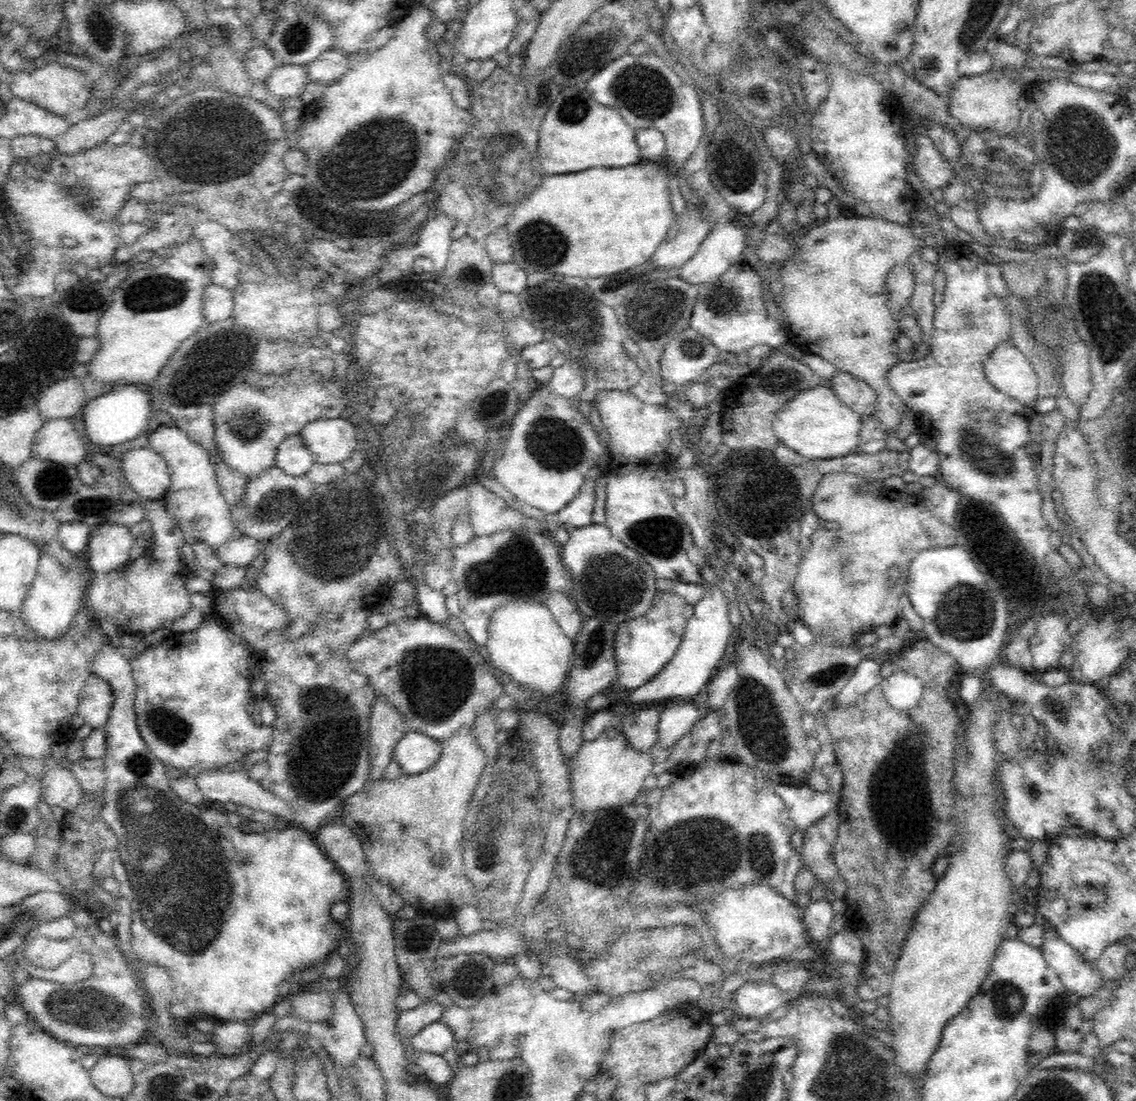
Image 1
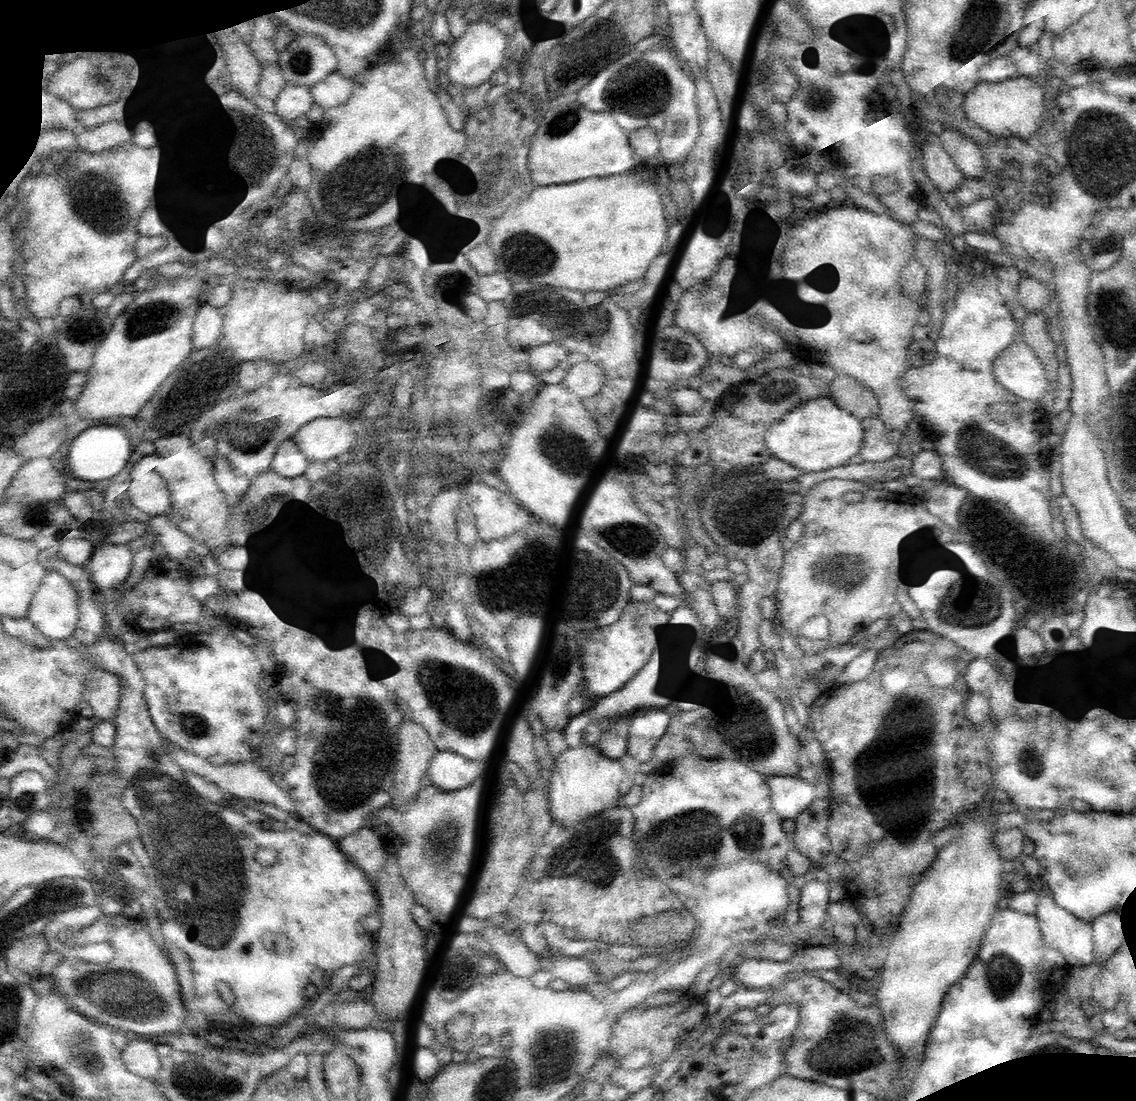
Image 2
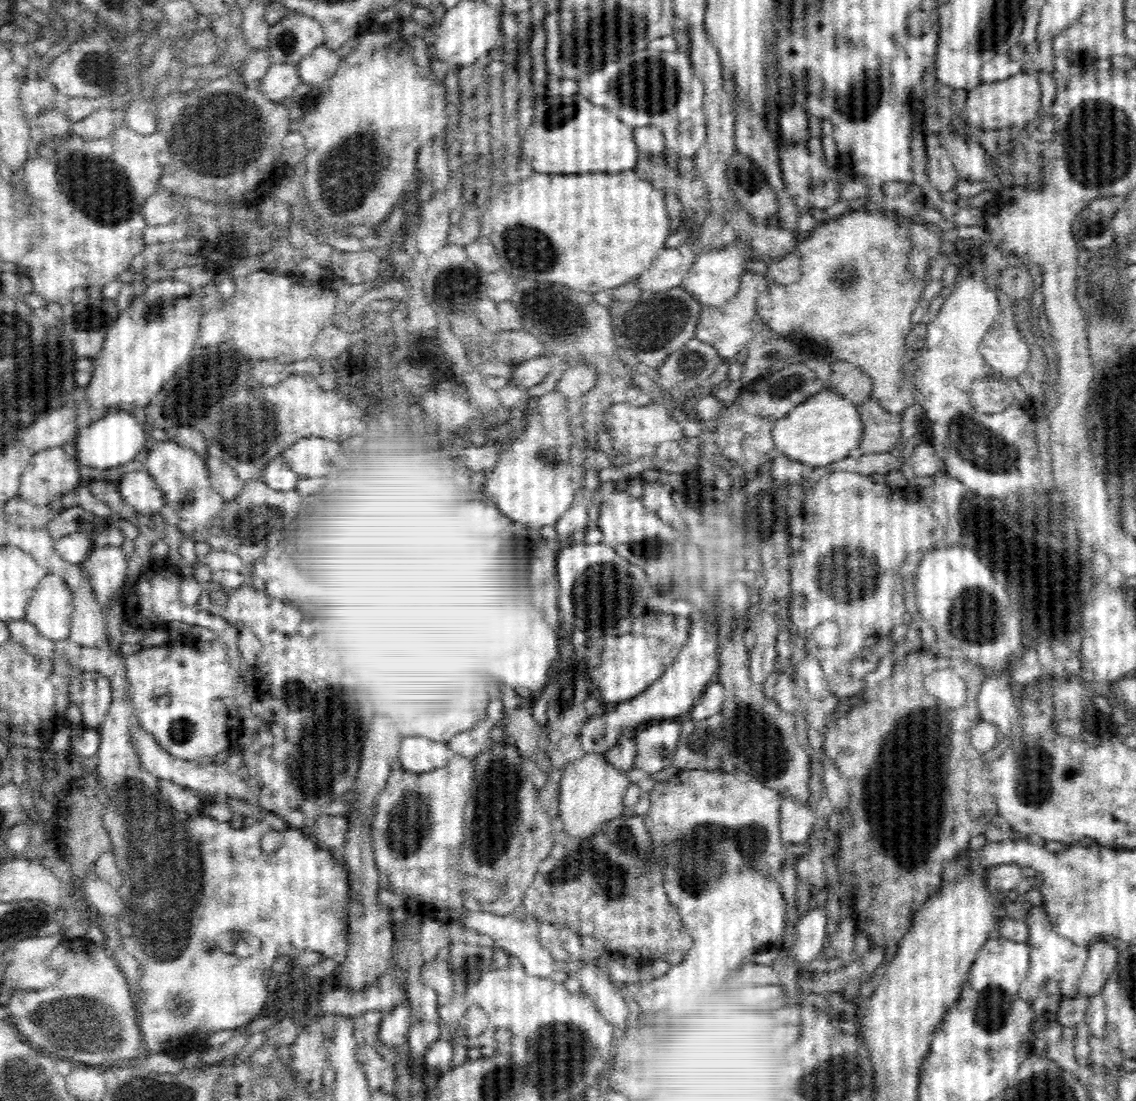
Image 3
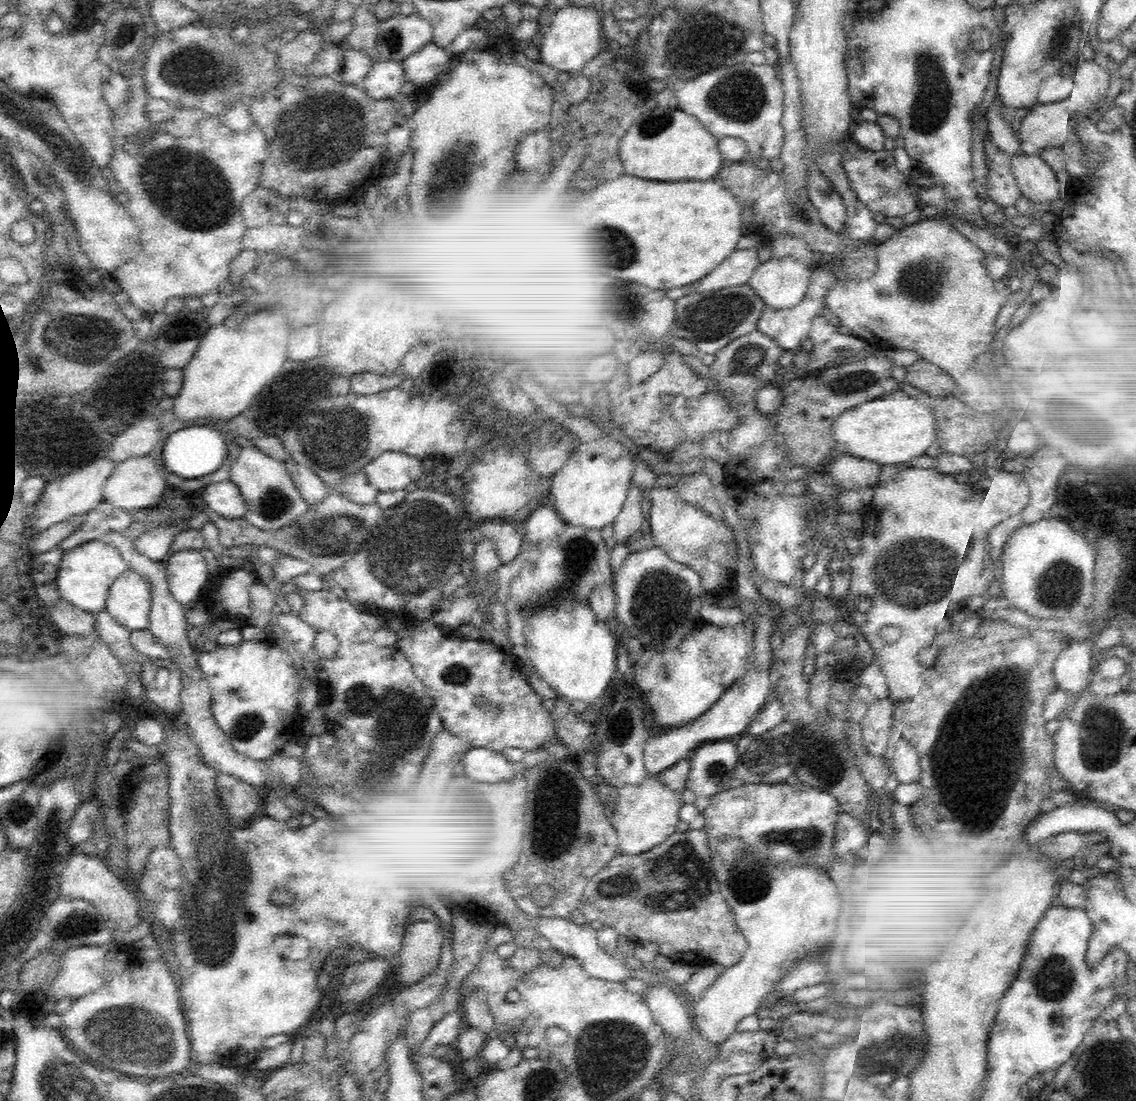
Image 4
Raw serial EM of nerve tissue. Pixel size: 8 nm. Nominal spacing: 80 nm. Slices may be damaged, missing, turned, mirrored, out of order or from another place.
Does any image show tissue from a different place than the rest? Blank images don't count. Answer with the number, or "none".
none

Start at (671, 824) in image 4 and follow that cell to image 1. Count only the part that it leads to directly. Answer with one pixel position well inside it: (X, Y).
(606, 773)

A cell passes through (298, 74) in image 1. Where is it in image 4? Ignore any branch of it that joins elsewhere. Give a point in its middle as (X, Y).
(384, 82)

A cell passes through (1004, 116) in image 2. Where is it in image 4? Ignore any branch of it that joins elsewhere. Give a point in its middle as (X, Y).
(1048, 126)

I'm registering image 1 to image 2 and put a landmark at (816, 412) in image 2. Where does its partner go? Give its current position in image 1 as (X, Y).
(815, 403)

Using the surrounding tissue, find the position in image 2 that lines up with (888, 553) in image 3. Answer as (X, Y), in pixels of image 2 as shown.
(884, 551)

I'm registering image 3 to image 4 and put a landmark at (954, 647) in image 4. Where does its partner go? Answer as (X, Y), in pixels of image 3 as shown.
(880, 677)

